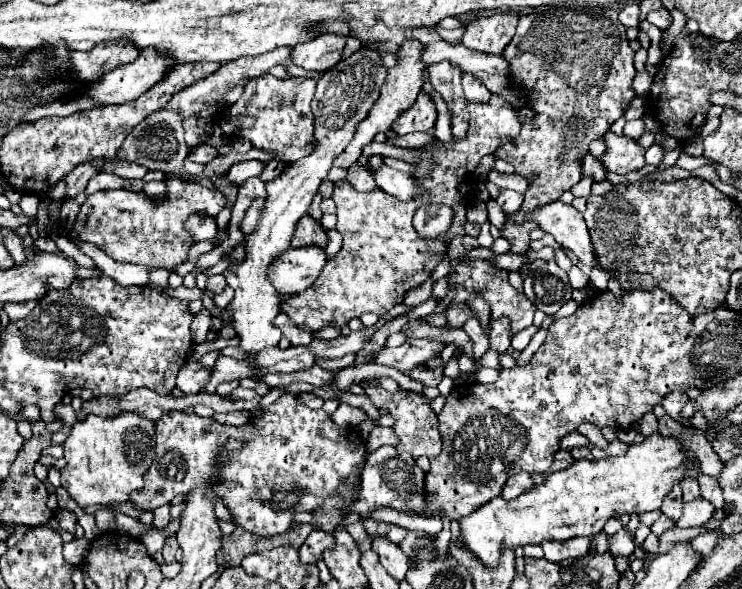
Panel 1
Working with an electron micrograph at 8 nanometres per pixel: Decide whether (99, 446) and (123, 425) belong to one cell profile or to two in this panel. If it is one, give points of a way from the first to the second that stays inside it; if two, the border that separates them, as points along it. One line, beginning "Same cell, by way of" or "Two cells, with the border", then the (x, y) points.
Same cell, by way of (104, 444)

